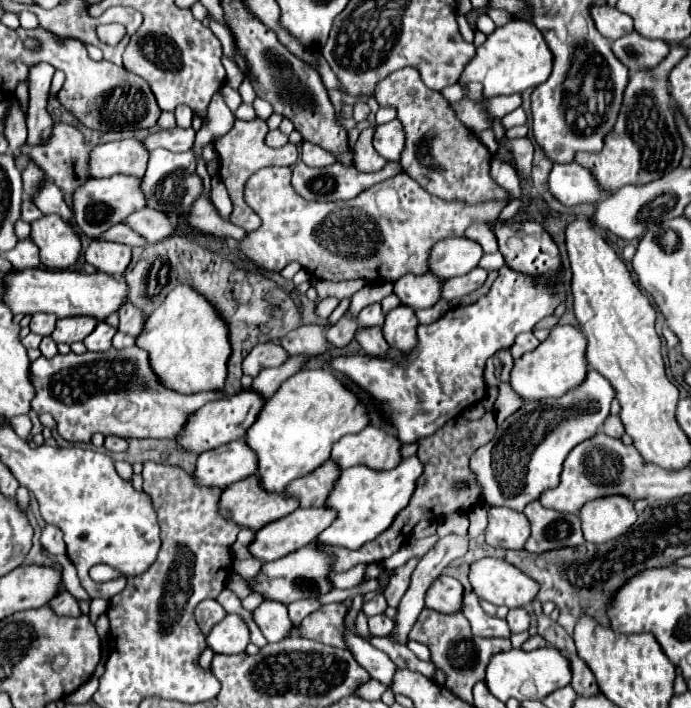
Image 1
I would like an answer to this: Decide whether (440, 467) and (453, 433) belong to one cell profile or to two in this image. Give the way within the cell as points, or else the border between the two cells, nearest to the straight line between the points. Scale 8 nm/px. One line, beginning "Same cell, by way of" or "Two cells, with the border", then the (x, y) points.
Same cell, by way of (447, 449)

